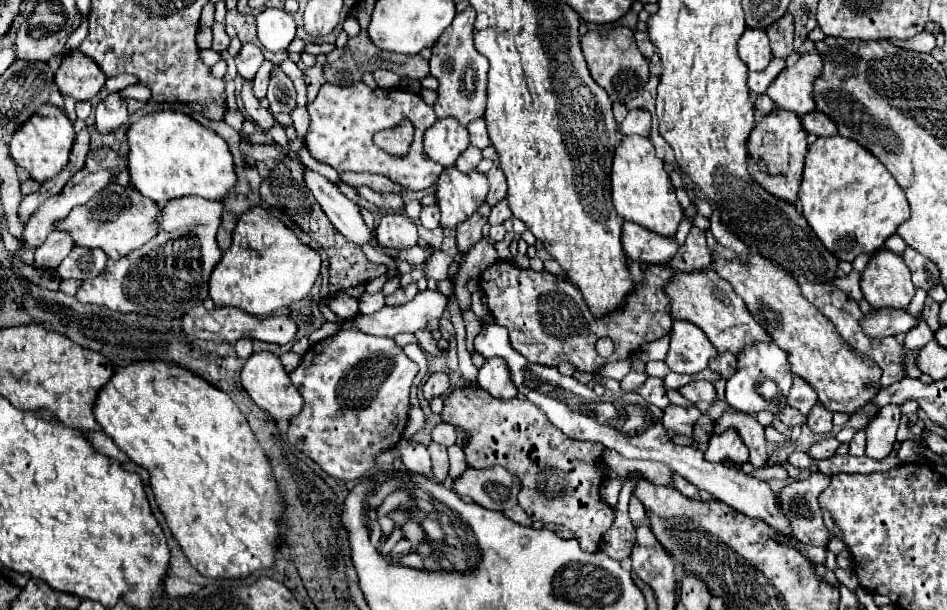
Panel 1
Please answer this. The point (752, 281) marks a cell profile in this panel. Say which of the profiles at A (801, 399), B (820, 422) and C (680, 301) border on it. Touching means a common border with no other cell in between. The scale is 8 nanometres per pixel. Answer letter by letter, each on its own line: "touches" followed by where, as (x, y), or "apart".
A: touches (808, 384)
B: touches (827, 408)
C: touches (744, 303)

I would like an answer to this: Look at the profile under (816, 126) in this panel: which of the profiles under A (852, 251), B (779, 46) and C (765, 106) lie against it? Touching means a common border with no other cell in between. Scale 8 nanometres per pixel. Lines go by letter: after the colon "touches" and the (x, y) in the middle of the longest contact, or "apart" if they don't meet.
A: touches (828, 136)
B: apart
C: apart

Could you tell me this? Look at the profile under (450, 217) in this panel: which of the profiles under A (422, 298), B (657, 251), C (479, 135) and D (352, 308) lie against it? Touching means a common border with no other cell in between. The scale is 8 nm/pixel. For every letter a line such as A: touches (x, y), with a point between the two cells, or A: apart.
A: apart
B: apart
C: apart
D: apart

